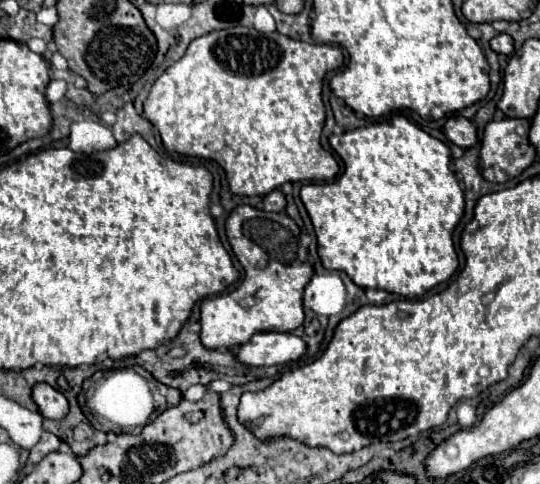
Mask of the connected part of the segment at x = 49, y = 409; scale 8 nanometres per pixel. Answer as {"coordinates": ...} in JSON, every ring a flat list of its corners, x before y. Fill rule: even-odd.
{"coordinates":[[44,382,36,384,36,388,32,392,32,398,38,404,40,414,44,418,60,420,60,418,64,418,68,414,68,400,66,400,66,396,60,390,52,388,50,384,44,384]]}

